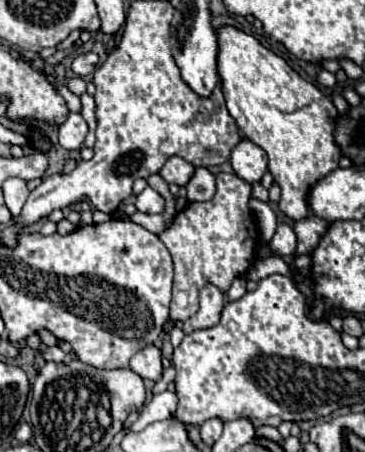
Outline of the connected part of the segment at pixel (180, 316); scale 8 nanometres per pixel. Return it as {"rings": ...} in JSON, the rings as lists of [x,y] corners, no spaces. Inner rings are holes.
{"rings":[[[234,173],[216,175],[216,195],[206,203],[190,203],[180,211],[172,225],[160,233],[174,263],[174,287],[170,319],[186,321],[198,309],[198,291],[212,283],[222,293],[232,285],[232,279],[248,271],[248,261],[254,261],[254,245],[258,241],[258,227],[248,207],[252,185]]]}

